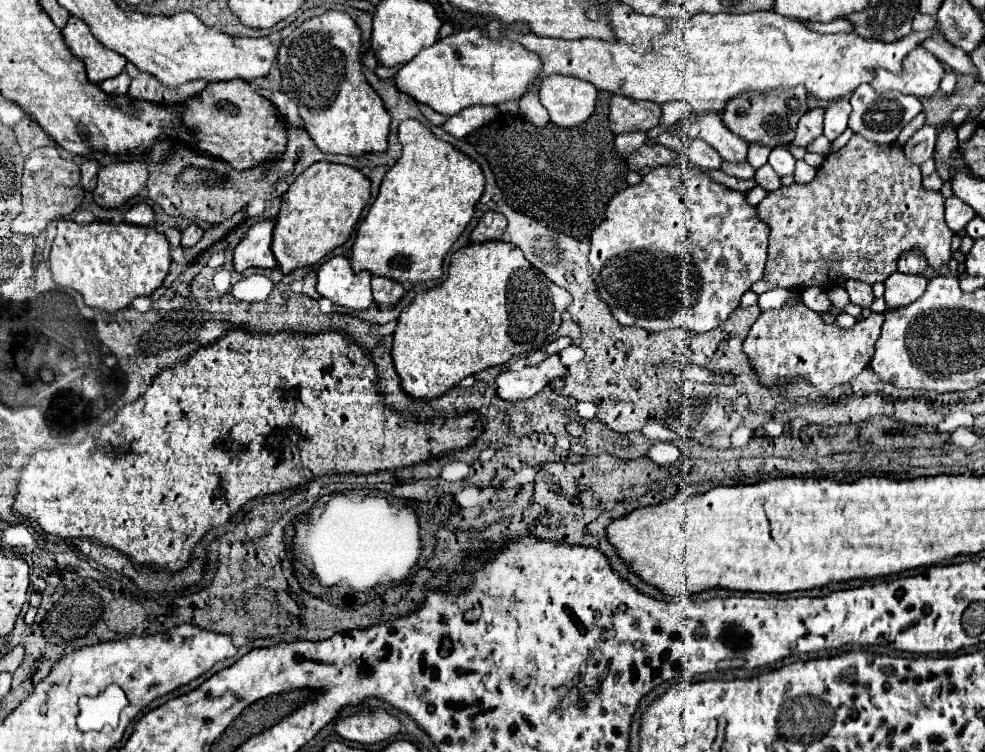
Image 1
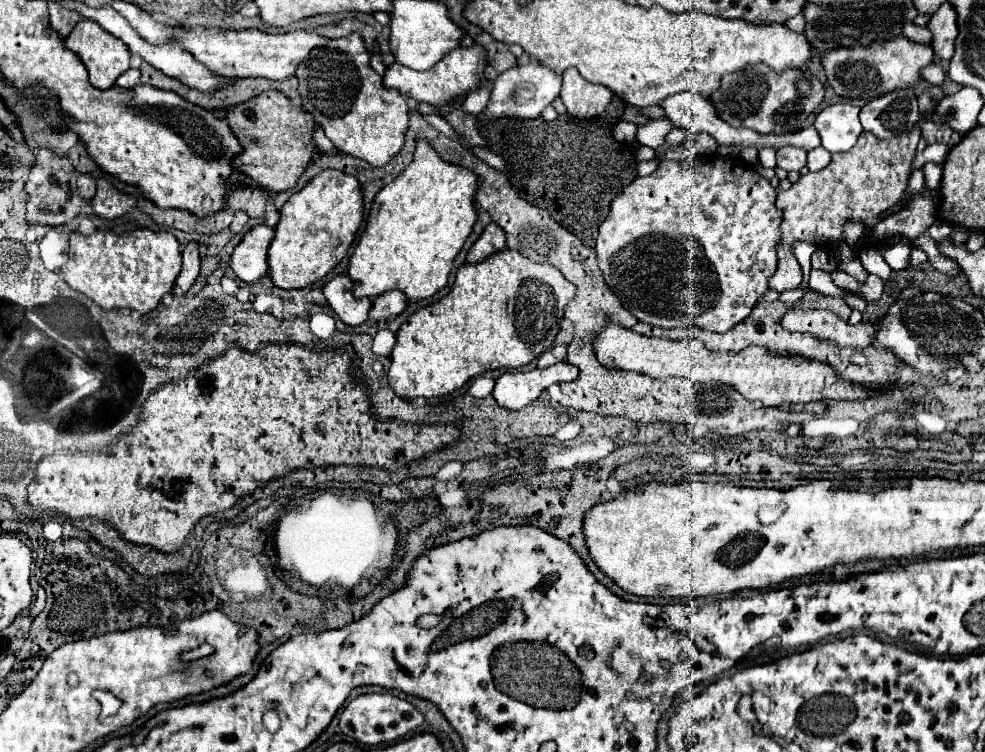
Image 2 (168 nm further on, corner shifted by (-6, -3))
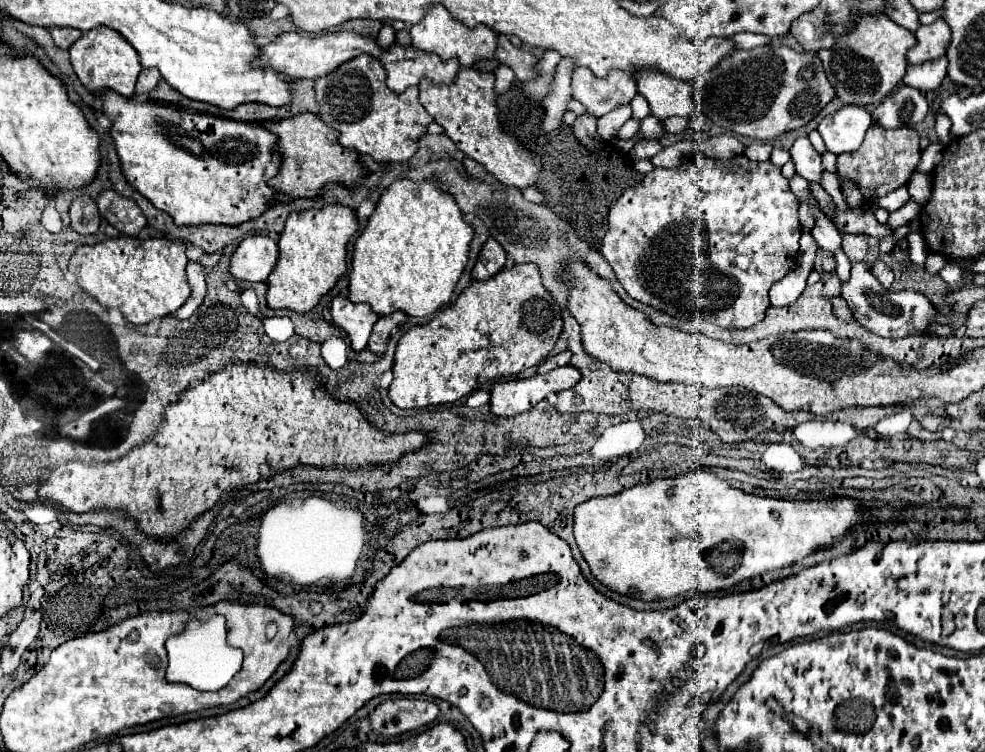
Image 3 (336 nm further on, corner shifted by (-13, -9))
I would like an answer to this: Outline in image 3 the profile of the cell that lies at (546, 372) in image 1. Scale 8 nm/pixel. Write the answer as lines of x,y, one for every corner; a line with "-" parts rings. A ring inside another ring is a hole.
571,365
557,367
545,375
499,381
491,387
489,407
495,415
503,415
503,417
519,415
535,407
549,393
571,389
577,381
579,381
579,371

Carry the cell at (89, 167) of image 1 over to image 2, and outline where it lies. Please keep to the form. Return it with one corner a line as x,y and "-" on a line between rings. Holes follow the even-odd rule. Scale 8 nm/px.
78,175
78,193
82,199
90,201
96,193
96,177
90,175

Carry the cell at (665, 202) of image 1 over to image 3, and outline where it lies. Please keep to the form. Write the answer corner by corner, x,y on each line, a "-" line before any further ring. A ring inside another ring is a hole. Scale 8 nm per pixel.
737,155
737,157
731,157
727,161
709,159
709,157
693,157
693,159
683,161
675,169
655,169
653,173
645,175
645,179
639,185
627,189
617,199
617,203
609,211
607,225
609,225
609,231
603,237
601,253
609,261
609,265
613,267
619,283
625,287
625,291
633,299
637,299
641,303
647,303
653,309
657,309
661,313
667,313
669,317
675,317
679,321
703,319
707,323
713,323
713,325
719,325
719,327
725,327
725,329
747,329
747,327
753,327
759,321
763,321
765,309
769,307
769,289
775,281
779,281
781,277
787,275
791,265
795,265
795,255
799,251
797,241
801,237
797,201
795,201
795,195
789,189
789,181
781,175
781,169
775,167
771,161
765,161
765,163
749,161
745,155

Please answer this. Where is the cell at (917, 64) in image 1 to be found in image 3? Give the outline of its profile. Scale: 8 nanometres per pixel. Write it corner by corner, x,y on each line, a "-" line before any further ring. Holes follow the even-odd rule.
887,15
863,17
853,33
843,35
833,49
823,49
819,59
823,61
829,83
845,105
869,105
881,103
901,85
903,73
909,67
907,53
911,45
915,45
915,35
887,19

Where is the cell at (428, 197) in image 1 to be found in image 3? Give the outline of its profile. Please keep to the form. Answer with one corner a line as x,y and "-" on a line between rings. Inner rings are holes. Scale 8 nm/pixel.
435,177
421,183
411,179
395,181
381,195
365,231
355,241
353,269
349,273
349,299
355,303
369,303
377,315
387,315
399,309
413,317
435,313
439,307
449,303
455,291
455,285
467,265
473,235
475,231
469,223
465,223
455,197
451,197

